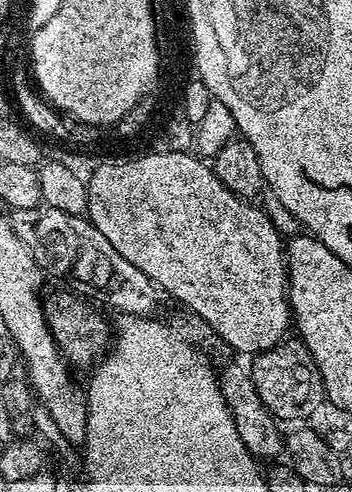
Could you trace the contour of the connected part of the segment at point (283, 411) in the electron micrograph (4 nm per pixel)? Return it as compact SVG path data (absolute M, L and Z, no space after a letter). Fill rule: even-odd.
M285 339L274 347L255 354L251 361L250 372L258 398L274 418L281 422L296 421L292 423L300 423L303 422L300 421L303 417L314 416L319 411L320 404L322 406L325 404L322 375L303 341Z

